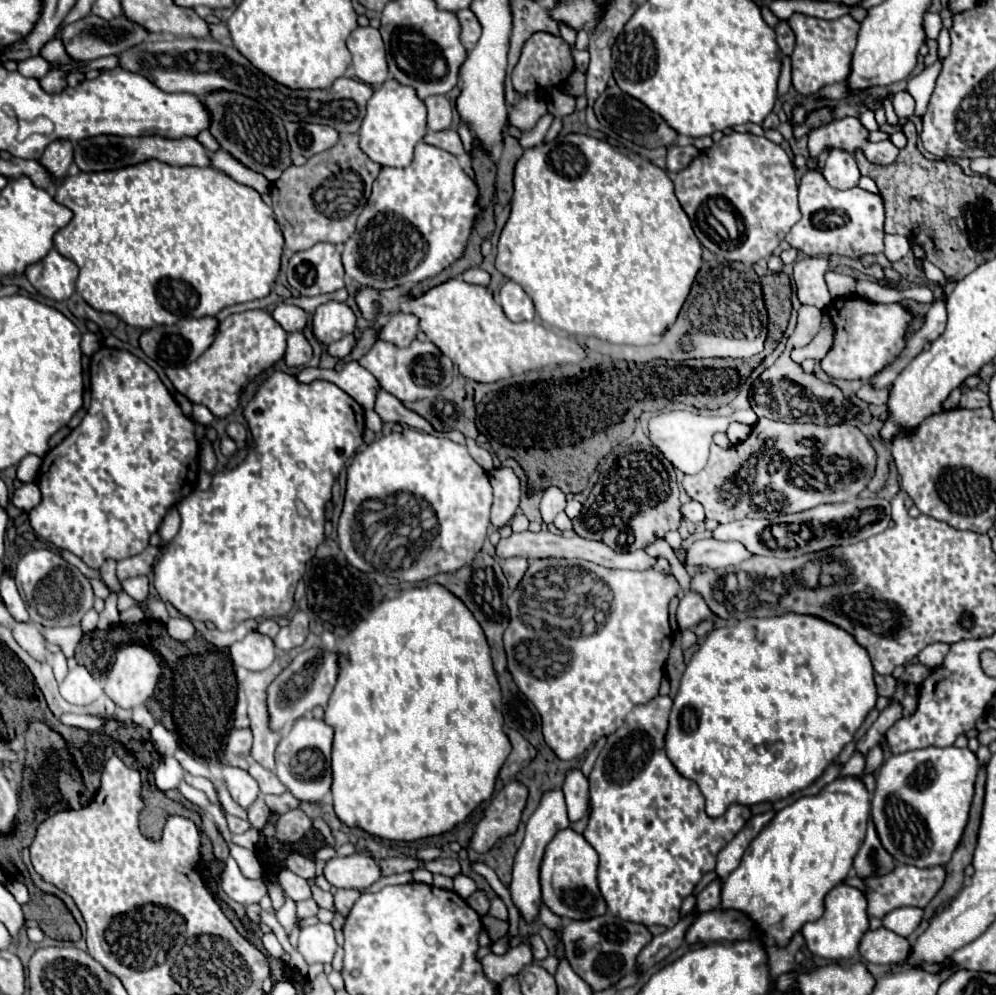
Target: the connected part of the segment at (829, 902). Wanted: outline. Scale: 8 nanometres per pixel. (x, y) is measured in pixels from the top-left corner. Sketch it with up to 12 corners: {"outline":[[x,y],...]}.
{"outline":[[841,882],[803,926],[807,948],[847,960],[869,928],[867,900]]}

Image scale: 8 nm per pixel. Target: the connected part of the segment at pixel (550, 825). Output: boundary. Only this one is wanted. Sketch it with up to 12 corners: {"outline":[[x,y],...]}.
{"outline":[[551,790],[527,822],[513,862],[511,900],[525,922],[541,908],[541,856],[569,828],[565,798]]}

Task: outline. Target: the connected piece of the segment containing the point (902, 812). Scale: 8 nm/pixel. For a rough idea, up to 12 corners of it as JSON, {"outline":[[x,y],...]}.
{"outline":[[975,754],[883,762],[871,816],[899,864],[951,860],[969,818]]}

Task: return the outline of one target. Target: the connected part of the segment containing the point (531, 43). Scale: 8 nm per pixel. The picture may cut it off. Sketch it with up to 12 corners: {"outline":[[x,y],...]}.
{"outline":[[535,32],[513,68],[519,96],[565,84],[573,48]]}

